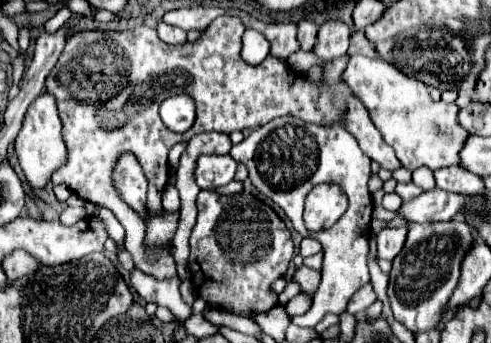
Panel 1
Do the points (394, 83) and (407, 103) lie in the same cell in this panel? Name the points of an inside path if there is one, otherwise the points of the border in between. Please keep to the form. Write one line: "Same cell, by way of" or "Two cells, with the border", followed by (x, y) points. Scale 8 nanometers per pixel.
Same cell, by way of (398, 93)

